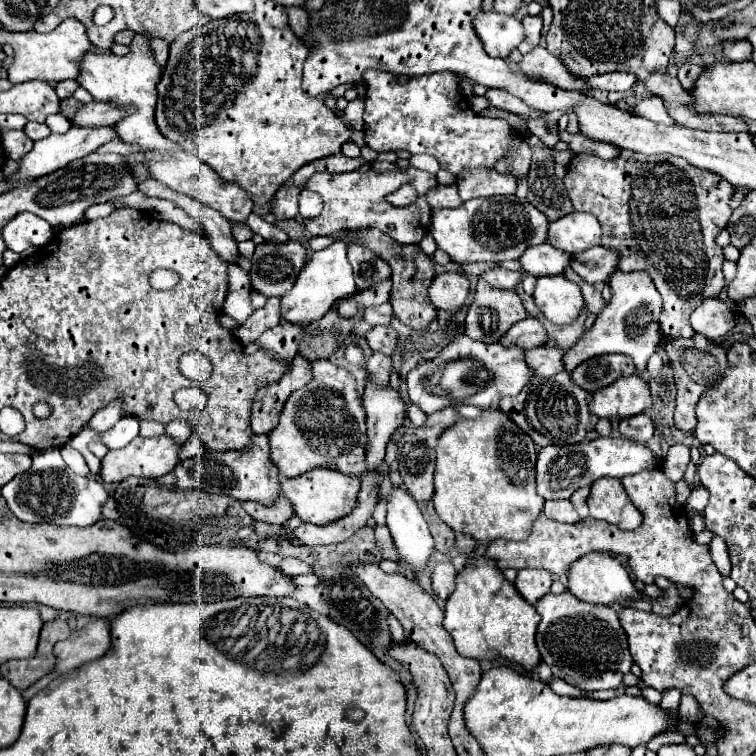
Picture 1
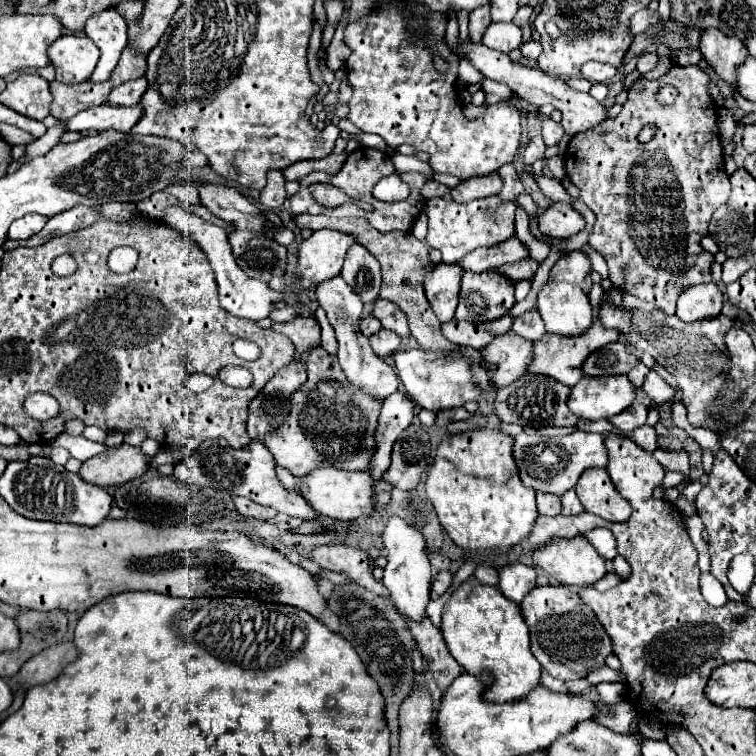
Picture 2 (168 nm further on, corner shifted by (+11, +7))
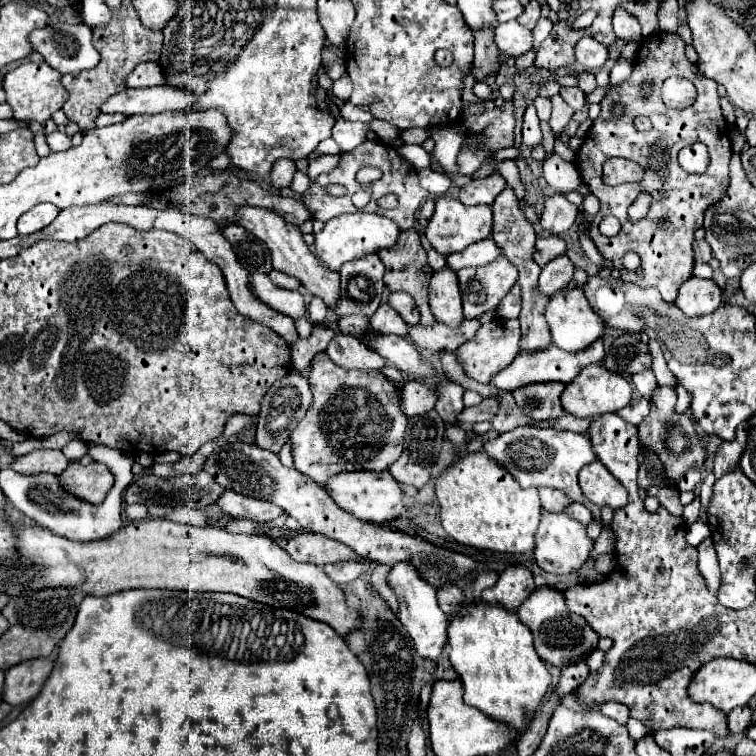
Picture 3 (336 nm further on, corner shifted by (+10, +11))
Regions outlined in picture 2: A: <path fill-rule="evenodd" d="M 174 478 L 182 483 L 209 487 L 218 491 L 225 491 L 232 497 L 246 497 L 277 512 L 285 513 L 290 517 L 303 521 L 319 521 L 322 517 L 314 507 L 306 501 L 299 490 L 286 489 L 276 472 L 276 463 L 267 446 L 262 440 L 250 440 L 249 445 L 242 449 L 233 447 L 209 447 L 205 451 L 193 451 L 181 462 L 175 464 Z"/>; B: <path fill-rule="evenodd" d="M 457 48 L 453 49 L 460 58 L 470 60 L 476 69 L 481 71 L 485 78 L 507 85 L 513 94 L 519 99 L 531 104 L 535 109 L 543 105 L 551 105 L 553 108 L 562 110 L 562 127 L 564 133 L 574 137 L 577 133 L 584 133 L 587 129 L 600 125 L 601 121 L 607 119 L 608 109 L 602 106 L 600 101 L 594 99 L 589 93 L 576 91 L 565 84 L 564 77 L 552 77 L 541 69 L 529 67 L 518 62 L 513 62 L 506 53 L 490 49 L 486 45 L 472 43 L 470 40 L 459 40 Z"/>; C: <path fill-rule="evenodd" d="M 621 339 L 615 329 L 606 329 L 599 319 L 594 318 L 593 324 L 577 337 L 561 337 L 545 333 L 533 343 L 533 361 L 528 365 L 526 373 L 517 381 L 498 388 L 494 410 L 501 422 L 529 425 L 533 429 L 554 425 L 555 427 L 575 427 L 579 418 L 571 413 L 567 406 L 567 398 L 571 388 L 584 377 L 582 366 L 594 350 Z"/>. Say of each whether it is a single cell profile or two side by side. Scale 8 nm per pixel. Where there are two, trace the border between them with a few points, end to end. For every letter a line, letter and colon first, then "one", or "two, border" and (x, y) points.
A: one
B: one
C: two, border (526, 372), (551, 376), (570, 388)

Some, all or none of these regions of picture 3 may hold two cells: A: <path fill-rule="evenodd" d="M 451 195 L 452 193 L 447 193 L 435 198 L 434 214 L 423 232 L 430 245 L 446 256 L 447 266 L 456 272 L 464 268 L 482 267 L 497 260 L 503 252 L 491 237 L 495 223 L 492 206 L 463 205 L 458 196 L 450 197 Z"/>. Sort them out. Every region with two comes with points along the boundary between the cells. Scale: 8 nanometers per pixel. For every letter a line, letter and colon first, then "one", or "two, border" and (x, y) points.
A: two, border (490, 236), (477, 240), (462, 250), (452, 252), (446, 256)

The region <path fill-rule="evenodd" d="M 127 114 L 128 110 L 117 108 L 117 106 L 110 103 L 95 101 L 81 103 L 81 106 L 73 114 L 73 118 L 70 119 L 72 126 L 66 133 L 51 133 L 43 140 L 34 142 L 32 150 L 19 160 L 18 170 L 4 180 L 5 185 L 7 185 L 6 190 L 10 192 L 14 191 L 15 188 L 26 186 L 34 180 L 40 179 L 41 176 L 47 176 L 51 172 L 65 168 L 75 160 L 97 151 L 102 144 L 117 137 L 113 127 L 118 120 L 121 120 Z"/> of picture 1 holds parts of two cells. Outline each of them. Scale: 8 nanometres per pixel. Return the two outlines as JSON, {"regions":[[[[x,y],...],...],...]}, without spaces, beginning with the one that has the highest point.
{"regions":[[[[88,102],[81,103],[76,109],[73,118],[70,119],[72,126],[78,128],[103,128],[105,126],[115,126],[128,114],[128,110],[117,108],[110,103]]],[[[71,126],[66,133],[51,133],[50,136],[43,138],[43,140],[34,142],[32,150],[19,160],[20,166],[18,170],[4,180],[5,185],[7,185],[6,190],[8,192],[14,191],[15,188],[26,186],[34,182],[34,180],[40,179],[41,176],[47,176],[51,172],[65,168],[68,164],[75,162],[75,160],[89,156],[92,152],[97,151],[102,144],[110,142],[110,140],[116,137],[113,126],[105,126],[103,128],[78,128]]]]}

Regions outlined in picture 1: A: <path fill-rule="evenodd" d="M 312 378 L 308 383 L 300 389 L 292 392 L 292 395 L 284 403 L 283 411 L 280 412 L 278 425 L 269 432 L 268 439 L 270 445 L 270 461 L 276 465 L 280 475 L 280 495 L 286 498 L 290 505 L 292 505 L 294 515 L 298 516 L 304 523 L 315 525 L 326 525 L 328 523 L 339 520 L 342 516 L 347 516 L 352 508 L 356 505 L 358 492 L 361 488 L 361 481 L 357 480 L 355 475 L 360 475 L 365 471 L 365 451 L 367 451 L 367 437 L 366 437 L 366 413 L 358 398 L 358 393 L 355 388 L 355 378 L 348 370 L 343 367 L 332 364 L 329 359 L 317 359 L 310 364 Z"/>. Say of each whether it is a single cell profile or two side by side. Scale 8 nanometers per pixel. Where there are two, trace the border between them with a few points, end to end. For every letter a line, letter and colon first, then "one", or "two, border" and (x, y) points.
A: two, border (354, 475), (320, 466), (304, 471), (294, 477), (280, 478)

